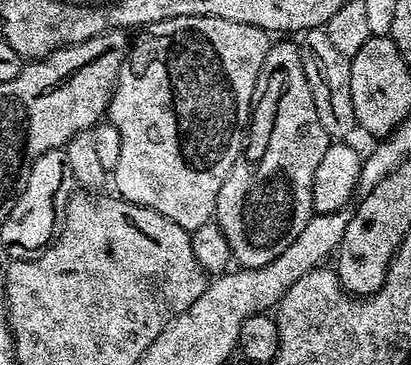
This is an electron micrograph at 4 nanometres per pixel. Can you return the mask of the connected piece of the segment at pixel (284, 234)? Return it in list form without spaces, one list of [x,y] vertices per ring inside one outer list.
[[[273,42],[266,53],[266,61],[262,61],[260,79],[256,83],[246,142],[216,198],[214,221],[222,233],[226,233],[232,258],[241,268],[270,265],[270,261],[274,261],[274,257],[282,257],[282,253],[286,253],[286,248],[294,242],[294,237],[306,229],[314,214],[314,169],[318,169],[318,161],[322,161],[322,153],[326,153],[329,142],[330,136],[326,129],[322,129],[322,121],[318,121],[318,109],[314,109],[314,93],[310,93],[310,81],[306,81],[306,69],[302,69],[299,46],[295,42]]]

